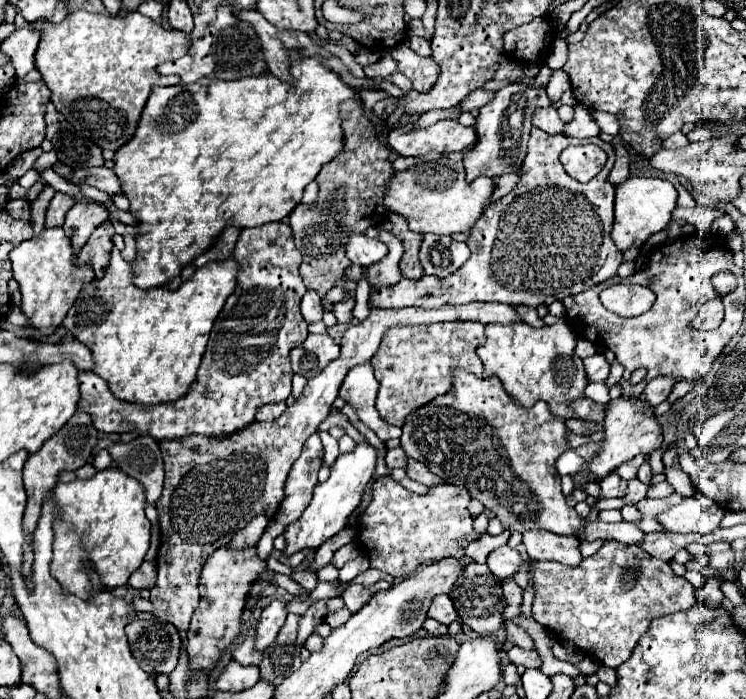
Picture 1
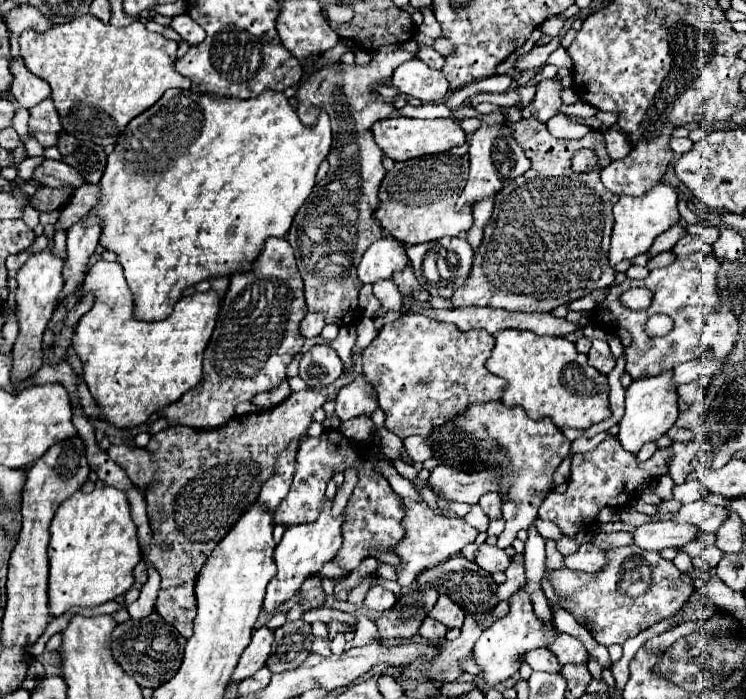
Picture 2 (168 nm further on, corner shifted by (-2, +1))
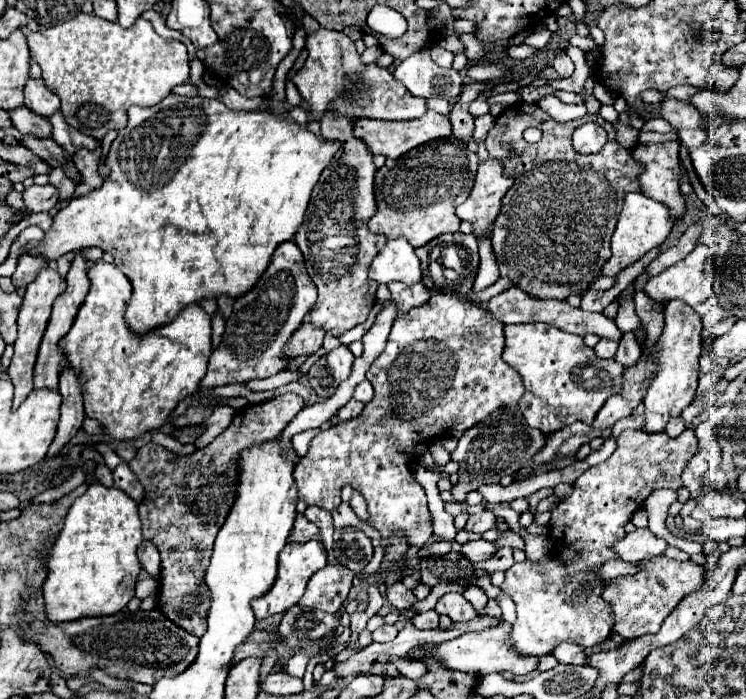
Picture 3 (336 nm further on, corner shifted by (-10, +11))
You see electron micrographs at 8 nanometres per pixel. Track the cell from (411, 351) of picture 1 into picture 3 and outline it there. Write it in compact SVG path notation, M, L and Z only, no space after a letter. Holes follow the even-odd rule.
M431 294L423 306L413 308L403 318L397 318L391 328L387 348L367 372L367 380L375 390L373 400L365 404L361 416L319 432L311 440L309 454L295 466L299 498L309 506L315 504L319 508L333 510L341 504L341 488L351 486L367 500L371 514L369 526L381 532L383 546L387 546L391 532L405 532L411 546L423 548L431 538L433 528L425 490L411 474L411 464L413 460L417 462L417 446L427 446L429 440L435 442L441 436L453 436L453 432L465 432L497 408L513 406L521 400L525 392L521 376L503 362L503 348L503 324L467 296Z

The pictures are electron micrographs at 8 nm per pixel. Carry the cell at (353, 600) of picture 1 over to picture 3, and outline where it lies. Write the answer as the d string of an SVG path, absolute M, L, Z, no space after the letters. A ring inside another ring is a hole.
M399 582L399 584L393 584L393 586L387 590L387 600L389 600L397 610L409 610L409 608L417 602L415 594L413 594L409 588L405 588L401 582Z

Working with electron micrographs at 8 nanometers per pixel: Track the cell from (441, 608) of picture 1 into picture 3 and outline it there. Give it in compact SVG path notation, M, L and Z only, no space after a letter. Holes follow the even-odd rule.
M455 592L445 594L437 602L435 610L437 610L437 614L447 614L453 622L469 622L477 616L475 608L463 598L463 594L455 594Z

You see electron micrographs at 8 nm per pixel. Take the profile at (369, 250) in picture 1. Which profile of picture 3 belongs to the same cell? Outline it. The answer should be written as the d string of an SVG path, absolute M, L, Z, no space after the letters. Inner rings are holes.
M405 238L389 240L385 248L375 256L369 276L379 282L387 284L393 280L405 284L421 282L421 262L413 252L413 246Z

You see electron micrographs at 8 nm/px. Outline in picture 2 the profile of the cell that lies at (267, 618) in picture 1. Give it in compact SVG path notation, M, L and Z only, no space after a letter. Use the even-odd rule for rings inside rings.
M261 626L253 632L251 644L245 648L245 652L239 658L239 664L233 672L233 680L239 682L243 678L249 678L249 674L255 674L259 668L265 666L273 642L273 630L269 626Z

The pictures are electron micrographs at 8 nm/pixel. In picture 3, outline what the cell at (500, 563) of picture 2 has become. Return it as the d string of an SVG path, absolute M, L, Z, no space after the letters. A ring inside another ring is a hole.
M477 540L477 542L467 542L461 546L461 556L465 556L471 562L481 562L481 560L489 560L495 554L495 544L493 542L485 542L485 540Z

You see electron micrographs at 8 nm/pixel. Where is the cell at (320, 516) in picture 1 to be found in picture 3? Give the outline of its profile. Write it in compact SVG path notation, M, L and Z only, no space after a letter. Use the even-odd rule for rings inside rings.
M309 540L307 544L301 544L301 546L291 546L287 544L283 548L283 552L279 554L279 568L277 568L277 578L275 578L275 584L271 586L271 592L267 592L267 596L261 596L259 600L253 600L253 608L255 608L255 618L257 620L265 620L269 618L271 614L281 614L285 610L289 610L291 606L295 606L305 588L307 588L307 582L309 578L321 570L323 566L327 564L327 558L325 558L325 550L323 550L323 544L319 544L317 540Z

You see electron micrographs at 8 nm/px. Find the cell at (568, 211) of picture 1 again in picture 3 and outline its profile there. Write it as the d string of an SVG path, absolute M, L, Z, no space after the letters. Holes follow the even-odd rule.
M517 102L513 106L507 106L495 118L495 126L487 134L485 146L493 158L499 158L505 176L513 176L515 180L515 184L509 188L509 192L503 198L501 214L495 220L495 228L491 234L493 252L501 276L511 278L515 286L543 300L545 298L565 300L571 294L583 294L589 288L589 284L601 274L603 264L611 258L611 236L615 232L615 222L619 218L625 194L639 192L639 164L631 160L631 150L617 144L613 126L605 122L599 114L587 114L579 120L557 124L537 104L527 104L527 102ZM585 122L595 122L603 126L605 132L609 134L609 140L599 154L583 156L575 152L571 146L573 130ZM531 126L543 132L541 140L535 144L523 140L523 130Z

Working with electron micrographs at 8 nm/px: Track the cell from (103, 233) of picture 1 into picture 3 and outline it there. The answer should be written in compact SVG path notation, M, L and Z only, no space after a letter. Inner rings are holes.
M73 368L63 370L61 374L61 382L59 382L59 394L63 396L63 404L61 404L61 420L57 426L57 436L49 448L47 458L55 458L59 456L59 452L63 450L63 446L77 434L77 430L83 424L85 412L83 412L83 394L81 394L81 386L77 380L77 374L73 372Z

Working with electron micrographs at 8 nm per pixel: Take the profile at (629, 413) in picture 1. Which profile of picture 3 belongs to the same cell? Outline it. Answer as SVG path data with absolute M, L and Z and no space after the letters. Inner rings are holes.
M671 300L665 306L665 330L659 338L661 352L659 352L659 370L651 380L647 394L645 394L645 432L661 432L671 416L679 416L685 406L689 406L695 398L699 376L699 354L701 354L701 332L703 322L693 308L687 308L683 300Z

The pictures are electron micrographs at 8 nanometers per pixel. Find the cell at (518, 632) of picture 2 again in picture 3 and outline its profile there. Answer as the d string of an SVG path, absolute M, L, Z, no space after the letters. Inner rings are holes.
M687 428L677 438L669 438L665 432L649 434L643 430L623 430L617 438L617 450L603 464L591 466L573 482L573 494L563 498L551 510L549 538L553 540L555 558L549 558L543 562L525 560L521 564L513 564L513 568L505 572L505 582L501 584L501 590L507 596L511 596L511 600L517 606L517 622L513 624L511 642L519 654L545 656L561 642L575 642L579 646L593 648L595 644L611 636L615 616L613 616L611 604L607 604L601 596L605 588L605 580L597 576L597 570L605 562L617 558L613 552L613 546L619 540L623 540L625 524L643 506L643 502L653 490L657 488L679 490L681 488L681 472L687 466L689 458L695 456L697 450L699 450L699 440L693 428Z

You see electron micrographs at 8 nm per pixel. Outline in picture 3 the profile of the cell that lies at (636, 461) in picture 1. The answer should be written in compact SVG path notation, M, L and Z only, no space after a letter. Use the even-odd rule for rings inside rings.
M677 416L677 418L671 418L671 420L669 420L669 424L667 424L665 432L667 432L671 438L675 438L675 436L679 436L685 428L687 428L687 426L685 426L683 418L681 418L681 416Z

